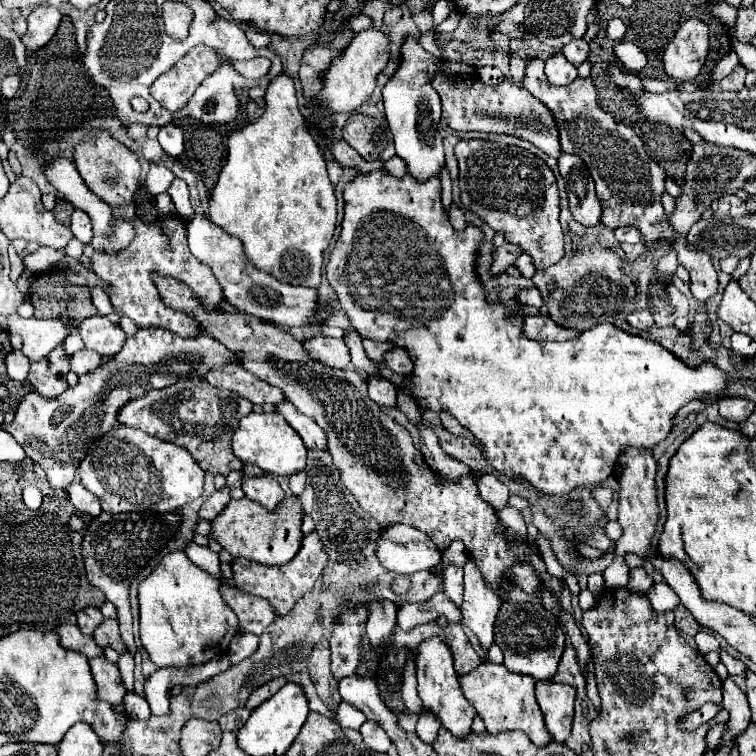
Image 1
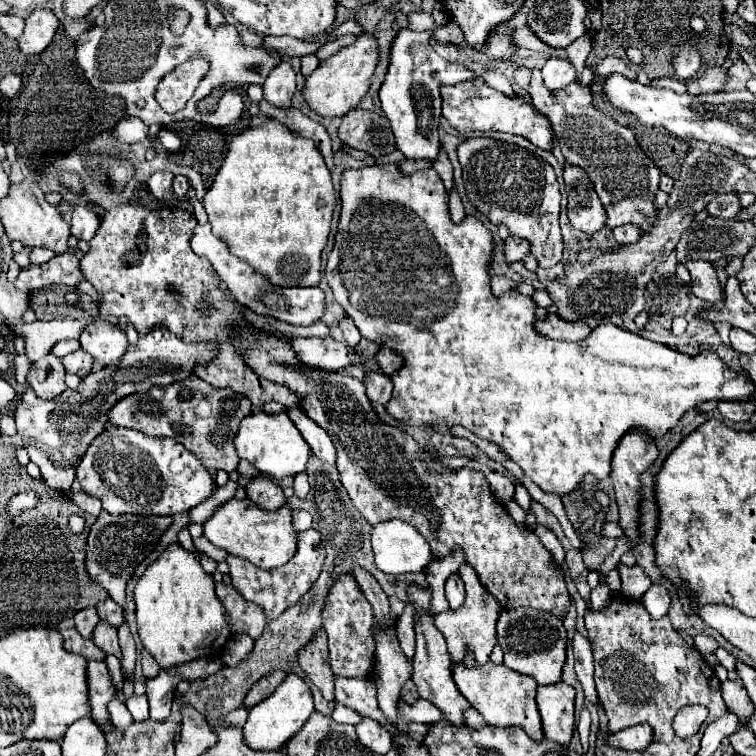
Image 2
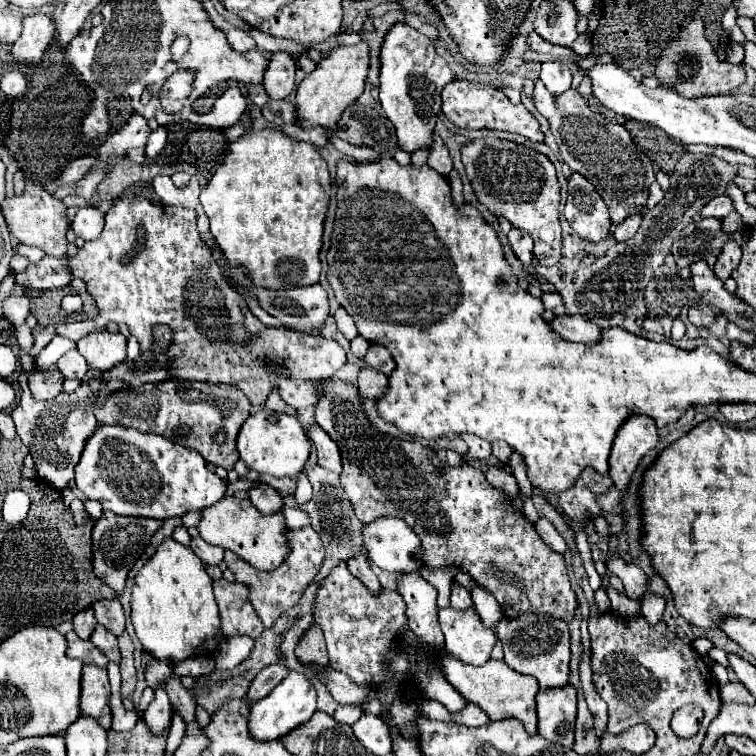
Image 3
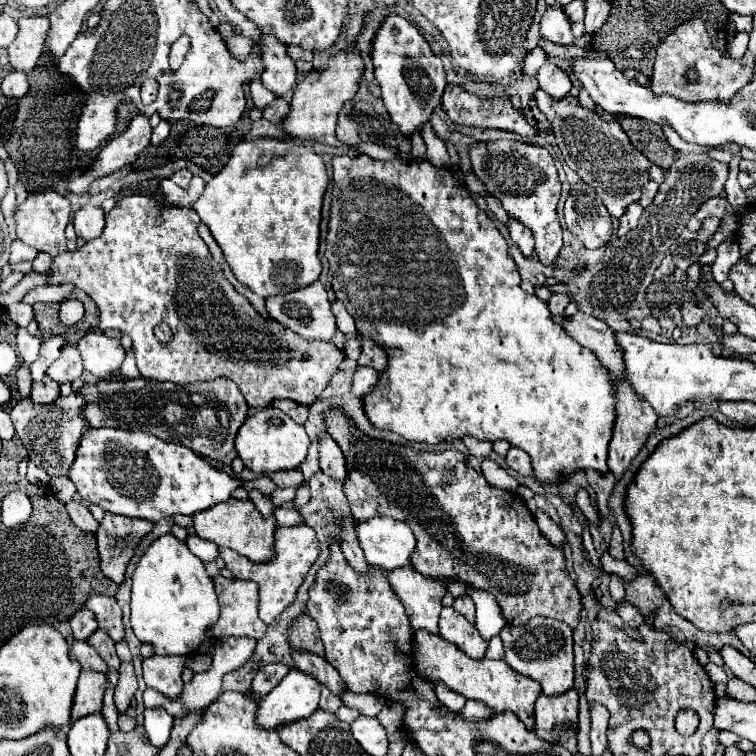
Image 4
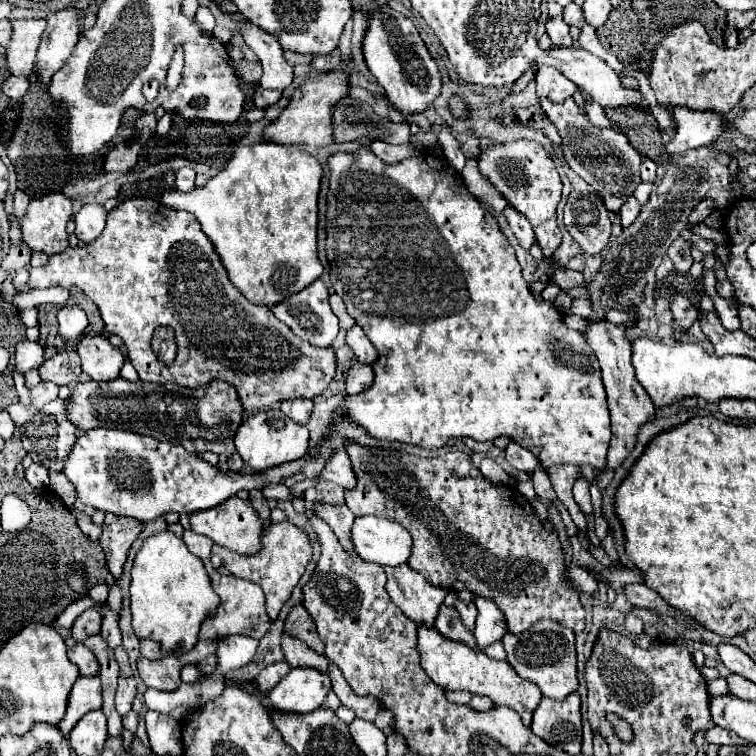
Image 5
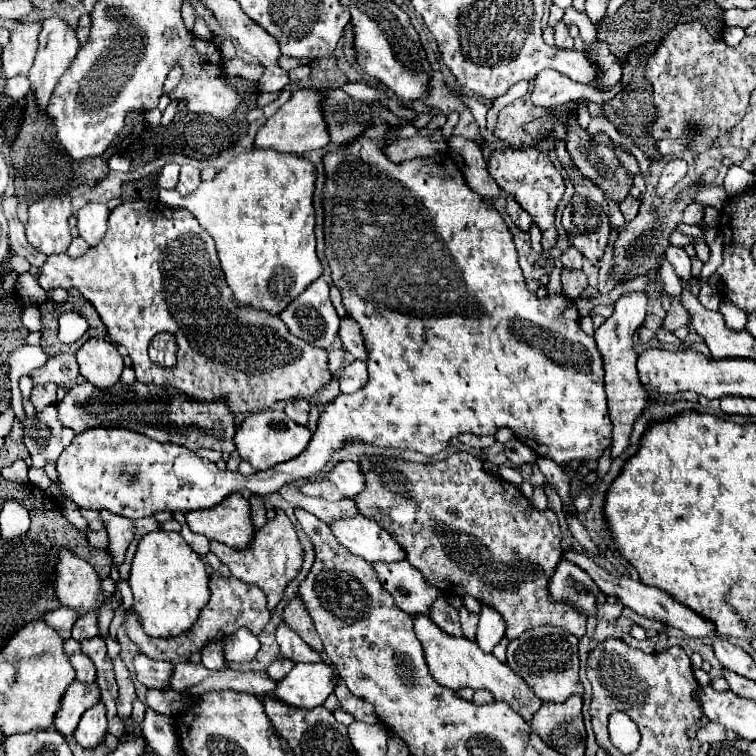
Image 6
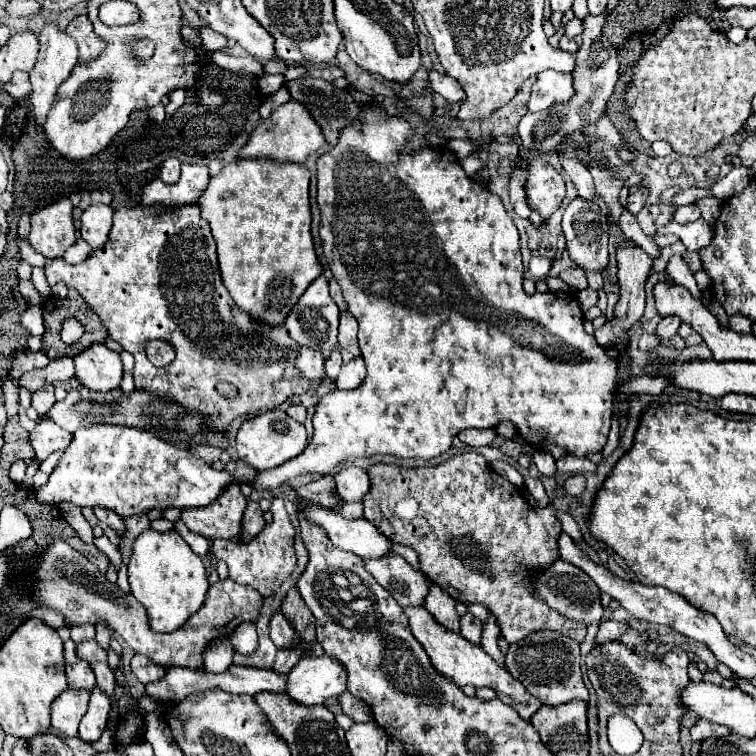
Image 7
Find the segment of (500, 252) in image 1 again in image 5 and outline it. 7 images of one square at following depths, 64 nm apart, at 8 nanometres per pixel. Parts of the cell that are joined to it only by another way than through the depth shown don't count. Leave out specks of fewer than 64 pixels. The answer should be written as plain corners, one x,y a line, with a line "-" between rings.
506,206
504,216
506,216
506,220
508,220
508,224
510,224
512,232
514,232
514,236
518,238
520,246
524,246
524,250
530,250
532,244
534,244
534,230
532,230
530,222
520,212
516,212
512,206

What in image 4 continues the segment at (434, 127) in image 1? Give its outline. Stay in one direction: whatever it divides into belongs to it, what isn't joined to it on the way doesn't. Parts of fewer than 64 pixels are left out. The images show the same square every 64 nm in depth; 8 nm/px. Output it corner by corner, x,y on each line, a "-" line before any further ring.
390,14
374,38
374,76
382,90
382,100
392,122
398,124
404,138
422,132
422,124
430,122
446,88
446,70
442,60
432,52
430,44
418,28
398,14

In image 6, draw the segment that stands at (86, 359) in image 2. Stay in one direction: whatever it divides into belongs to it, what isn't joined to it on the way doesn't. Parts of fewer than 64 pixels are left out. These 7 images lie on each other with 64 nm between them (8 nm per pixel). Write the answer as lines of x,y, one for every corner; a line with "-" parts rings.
76,354
52,356
52,358
48,358
48,362
44,366
40,366
38,370
34,370
30,376
32,376
34,384
54,382
58,386
66,386
66,384
74,382
80,376

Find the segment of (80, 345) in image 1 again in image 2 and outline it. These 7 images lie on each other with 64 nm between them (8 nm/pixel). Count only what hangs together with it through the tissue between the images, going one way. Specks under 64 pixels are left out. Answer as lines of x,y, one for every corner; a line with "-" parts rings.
63,340
62,342
56,343
50,353
62,358
78,349
80,349
79,340

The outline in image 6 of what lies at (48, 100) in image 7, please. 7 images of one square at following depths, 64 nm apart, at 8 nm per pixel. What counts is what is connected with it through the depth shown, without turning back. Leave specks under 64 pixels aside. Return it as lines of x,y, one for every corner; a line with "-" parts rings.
58,16
42,20
40,46
34,66
28,74
40,108
48,106
50,92
54,90
58,76
62,76
62,72
66,72
66,68
72,64
78,48
80,44
76,38
76,30
66,20

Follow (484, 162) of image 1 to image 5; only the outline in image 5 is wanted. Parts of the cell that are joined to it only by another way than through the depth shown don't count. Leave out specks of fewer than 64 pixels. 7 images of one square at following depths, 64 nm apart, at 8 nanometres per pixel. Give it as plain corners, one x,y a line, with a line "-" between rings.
516,140
516,142
492,144
478,154
478,170
494,184
494,188
504,196
504,200
514,210
518,210
522,216
530,220
542,256
544,260
550,260
554,250
562,242
562,234
556,224
556,206
560,202
562,182
552,156
538,142

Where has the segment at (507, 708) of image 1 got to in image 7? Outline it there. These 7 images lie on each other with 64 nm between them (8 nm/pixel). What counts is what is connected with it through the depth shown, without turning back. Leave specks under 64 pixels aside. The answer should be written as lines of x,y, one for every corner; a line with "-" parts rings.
404,608
408,620
410,620
410,628
412,634
416,636
416,640
422,644
422,648
426,650
432,666
436,668
436,672
440,672
444,678
452,680
456,686
466,686
472,684
476,688
480,686
488,686
496,692
496,696
504,702
510,704
524,720
530,720
532,714
542,706
542,702
532,696
520,680
514,680
514,676
502,668
494,658
486,656
486,652
482,652
480,644
470,644
466,638
462,638
456,632
446,632
432,616
430,612
426,612
426,608

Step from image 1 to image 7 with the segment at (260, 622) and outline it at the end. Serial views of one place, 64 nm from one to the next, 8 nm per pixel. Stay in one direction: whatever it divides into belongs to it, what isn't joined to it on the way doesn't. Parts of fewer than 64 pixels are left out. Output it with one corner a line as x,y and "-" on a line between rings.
54,542
50,550
38,556
38,564
34,570
34,600
40,606
54,608
66,616
66,620
74,624
84,622
108,622
108,628
122,636
122,640
134,648
134,652
148,656
156,664
166,668
170,666
186,666
186,668
202,668
202,654
210,640
228,636
240,622
256,624
262,608
262,594
252,586
242,586
234,580
218,580
210,586
204,606
172,634
150,632
150,624
146,620
146,610
132,598
132,594
124,594
116,584
110,584
98,568
78,554
66,542

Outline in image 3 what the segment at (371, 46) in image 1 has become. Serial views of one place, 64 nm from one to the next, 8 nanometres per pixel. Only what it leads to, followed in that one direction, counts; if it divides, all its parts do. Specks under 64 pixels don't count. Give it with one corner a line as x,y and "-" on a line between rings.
360,42
356,46
340,46
334,48
328,58
324,58
312,74
308,74
298,90
296,90
296,104
298,104
298,118
304,128
312,126
324,126
332,128
346,106
356,102
356,98
364,92
366,76
370,68
370,48
366,42

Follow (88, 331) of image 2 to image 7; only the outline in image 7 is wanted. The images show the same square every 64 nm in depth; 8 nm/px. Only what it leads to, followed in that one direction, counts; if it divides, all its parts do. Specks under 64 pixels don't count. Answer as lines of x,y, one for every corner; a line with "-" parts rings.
92,344
74,358
76,378
90,390
108,392
120,386
122,360
120,354
106,344

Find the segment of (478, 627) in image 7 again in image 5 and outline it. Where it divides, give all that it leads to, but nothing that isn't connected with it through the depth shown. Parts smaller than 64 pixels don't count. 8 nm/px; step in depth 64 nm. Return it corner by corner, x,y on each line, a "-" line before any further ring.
456,600
456,604
454,604
454,608
460,612
460,616
462,616
462,620
464,620
464,624
470,628
470,630
474,630
474,620
476,620
476,606
472,604
472,602
464,602
464,600

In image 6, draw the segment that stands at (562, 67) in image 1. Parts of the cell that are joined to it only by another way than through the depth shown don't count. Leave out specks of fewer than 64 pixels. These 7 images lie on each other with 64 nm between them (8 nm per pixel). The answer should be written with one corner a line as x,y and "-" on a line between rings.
542,70
534,78
534,88
532,88
532,102
544,108
550,108
554,104
566,104
570,100
590,100
592,104
603,105
609,102
621,91
622,83
619,81
609,92
601,93
592,90
590,86
578,84
570,80
568,76
562,76
560,72
554,70

